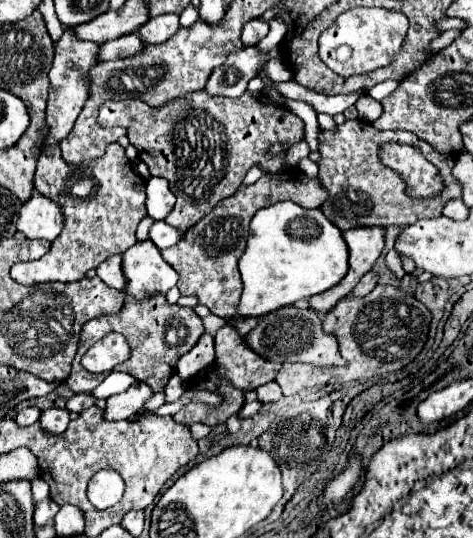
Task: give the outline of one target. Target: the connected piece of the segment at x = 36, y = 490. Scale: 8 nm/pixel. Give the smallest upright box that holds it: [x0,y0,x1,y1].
[32,477,50,501]

